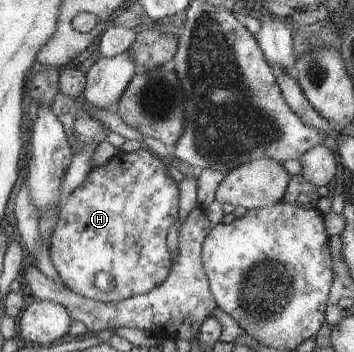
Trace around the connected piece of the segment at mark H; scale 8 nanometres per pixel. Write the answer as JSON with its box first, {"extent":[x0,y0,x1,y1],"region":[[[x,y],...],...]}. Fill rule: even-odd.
{"extent":[47,147,181,302],"region":[[[145,147],[135,152],[116,153],[102,166],[90,170],[86,181],[67,197],[47,243],[63,283],[73,292],[98,302],[119,302],[148,293],[169,278],[173,260],[166,239],[170,227],[180,221],[181,188],[170,177],[167,163]],[[98,271],[108,271],[113,276],[115,287],[112,291],[106,293],[96,287]]]}

